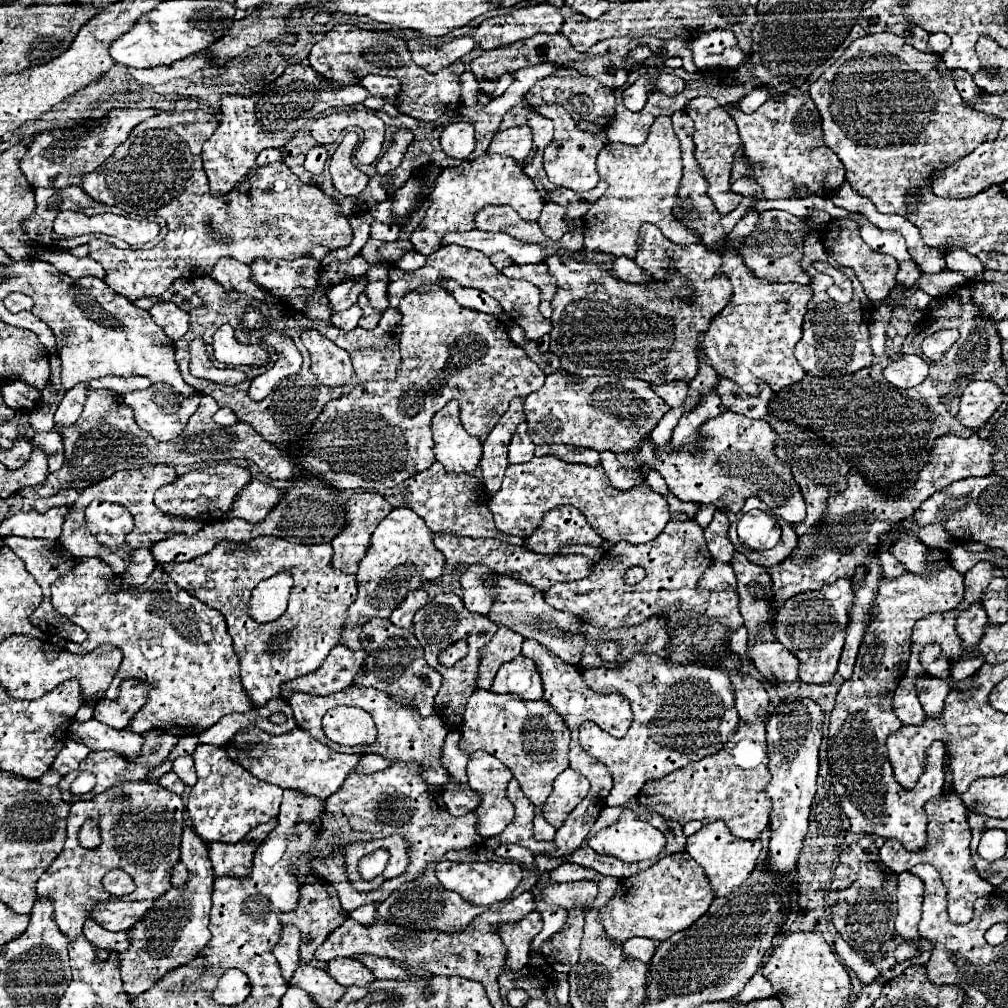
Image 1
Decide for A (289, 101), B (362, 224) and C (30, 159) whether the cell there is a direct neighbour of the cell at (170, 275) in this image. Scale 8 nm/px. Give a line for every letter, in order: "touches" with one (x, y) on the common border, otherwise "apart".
A: touches (204, 169)
B: touches (351, 238)
C: touches (117, 146)

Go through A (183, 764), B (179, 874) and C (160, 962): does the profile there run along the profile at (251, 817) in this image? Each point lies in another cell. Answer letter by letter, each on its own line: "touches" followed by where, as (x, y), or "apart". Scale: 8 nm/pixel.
A: touches (195, 771)
B: apart
C: touches (199, 835)

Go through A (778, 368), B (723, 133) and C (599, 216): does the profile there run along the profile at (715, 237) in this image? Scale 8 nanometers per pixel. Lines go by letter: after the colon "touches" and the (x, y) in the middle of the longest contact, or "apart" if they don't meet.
A: touches (733, 227)
B: touches (703, 172)
C: touches (680, 184)

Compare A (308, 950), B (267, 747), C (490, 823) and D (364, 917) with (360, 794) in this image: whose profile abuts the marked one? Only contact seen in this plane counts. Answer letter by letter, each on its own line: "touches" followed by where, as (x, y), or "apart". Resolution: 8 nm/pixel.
A: touches (336, 893)
B: touches (340, 787)
C: touches (475, 828)
D: touches (363, 905)

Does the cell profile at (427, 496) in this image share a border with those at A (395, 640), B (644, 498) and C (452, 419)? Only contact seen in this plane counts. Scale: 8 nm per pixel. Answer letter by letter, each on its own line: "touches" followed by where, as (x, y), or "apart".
A: apart
B: touches (496, 527)
C: touches (448, 471)

